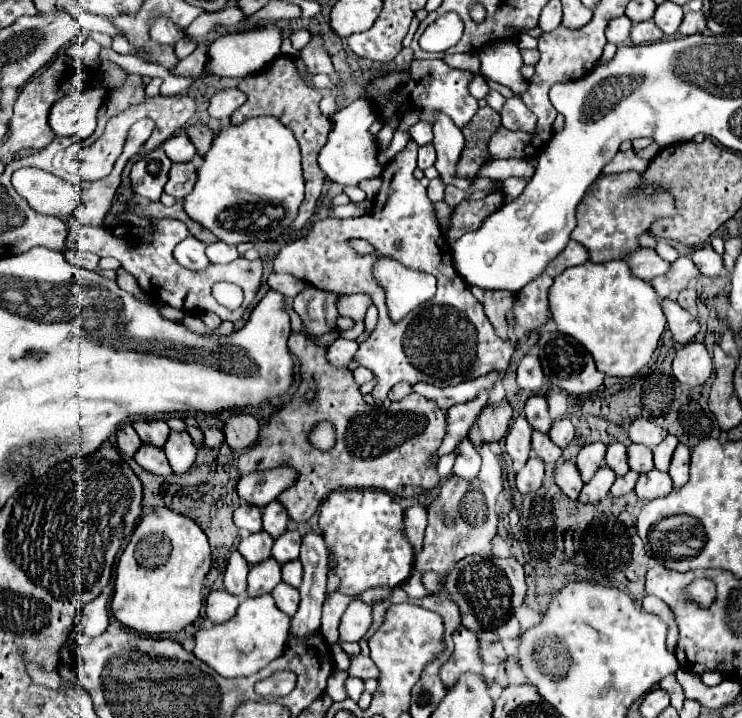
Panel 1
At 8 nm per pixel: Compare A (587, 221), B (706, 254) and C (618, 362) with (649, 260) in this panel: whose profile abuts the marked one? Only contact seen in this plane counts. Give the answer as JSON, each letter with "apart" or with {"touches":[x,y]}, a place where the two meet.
{"A":{"touches":[630,251]},"B":"apart","C":{"touches":[633,274]}}

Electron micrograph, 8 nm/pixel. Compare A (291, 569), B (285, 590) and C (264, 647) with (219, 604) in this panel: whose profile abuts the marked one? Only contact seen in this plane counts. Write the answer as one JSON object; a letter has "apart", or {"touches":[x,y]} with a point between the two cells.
{"A":"apart","B":"apart","C":{"touches":[231,616]}}

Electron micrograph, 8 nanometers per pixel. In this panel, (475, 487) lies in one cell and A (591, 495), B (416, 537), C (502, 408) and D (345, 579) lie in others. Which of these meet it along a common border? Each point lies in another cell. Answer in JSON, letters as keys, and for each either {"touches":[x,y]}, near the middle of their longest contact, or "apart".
{"A":"apart","B":{"touches":[424,532]},"C":{"touches":[483,442]},"D":{"touches":[414,560]}}

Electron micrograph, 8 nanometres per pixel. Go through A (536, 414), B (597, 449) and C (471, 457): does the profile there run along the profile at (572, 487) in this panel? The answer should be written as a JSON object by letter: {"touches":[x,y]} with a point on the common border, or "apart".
{"A":"apart","B":{"touches":[578,472]},"C":"apart"}

